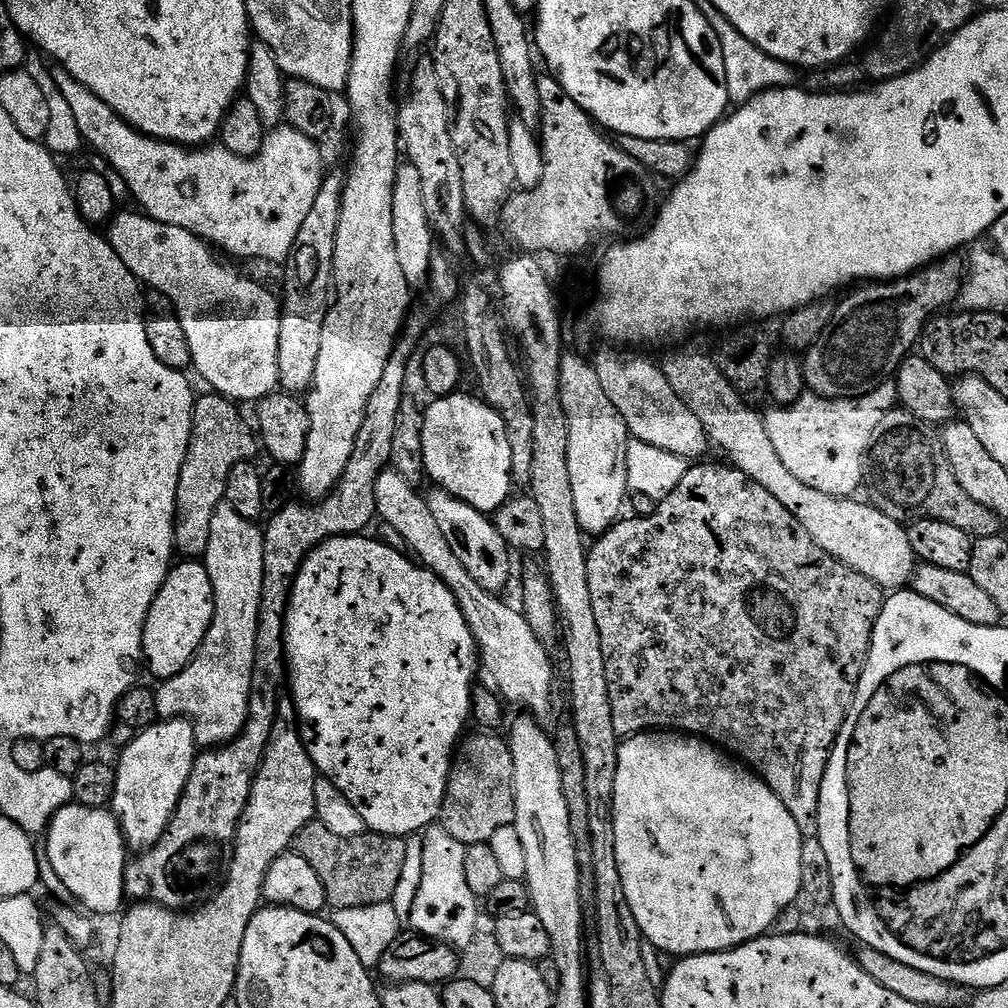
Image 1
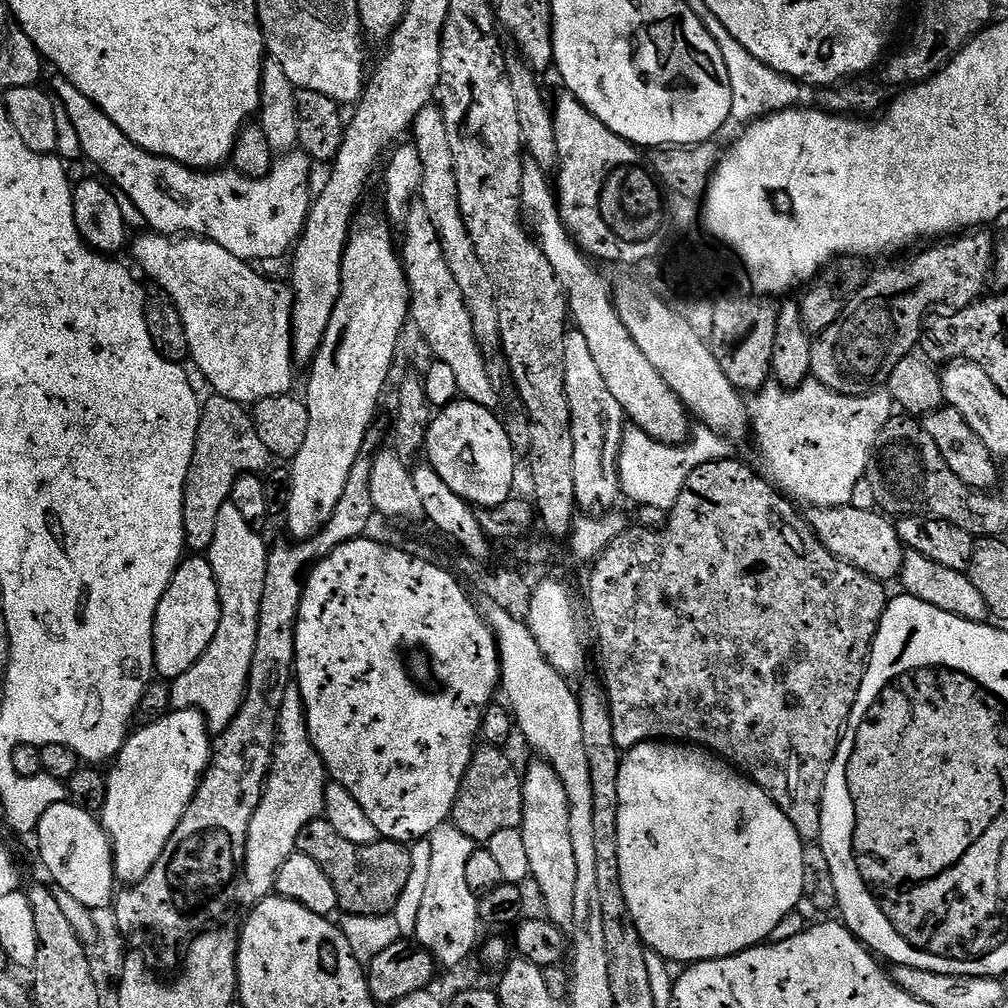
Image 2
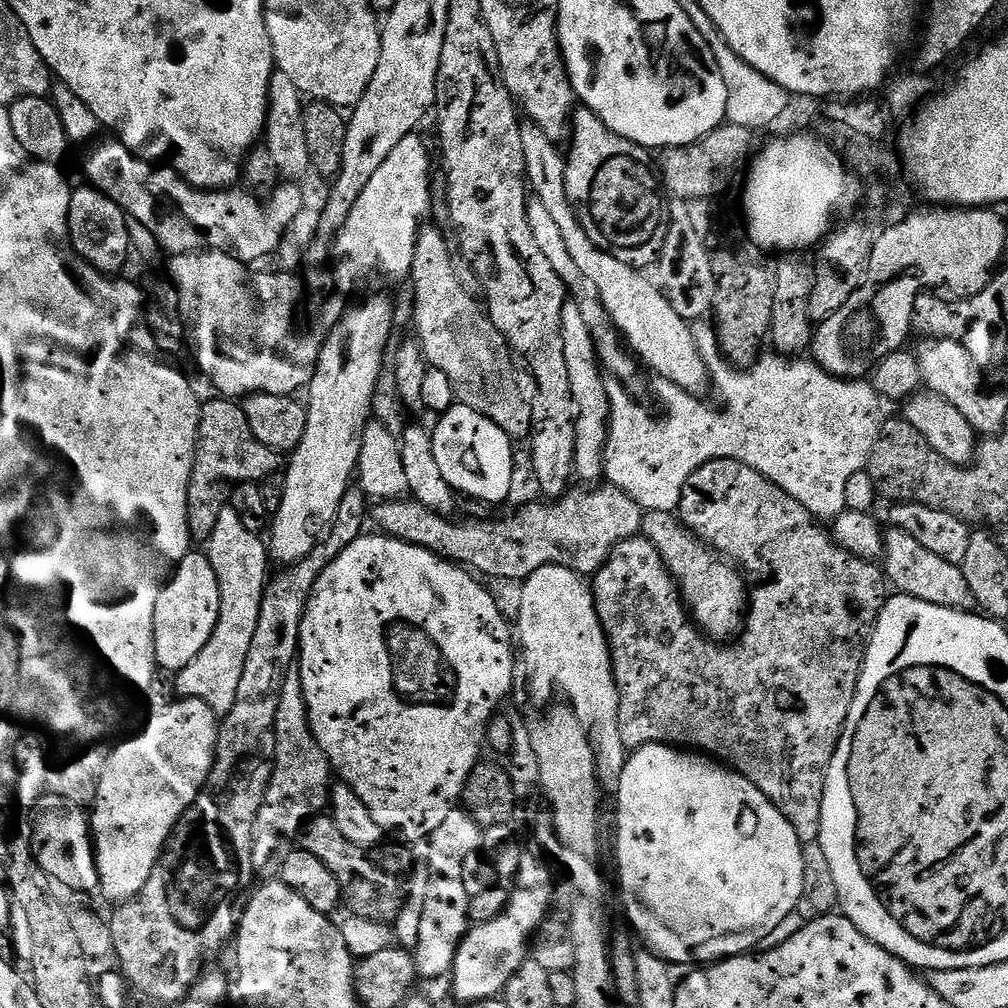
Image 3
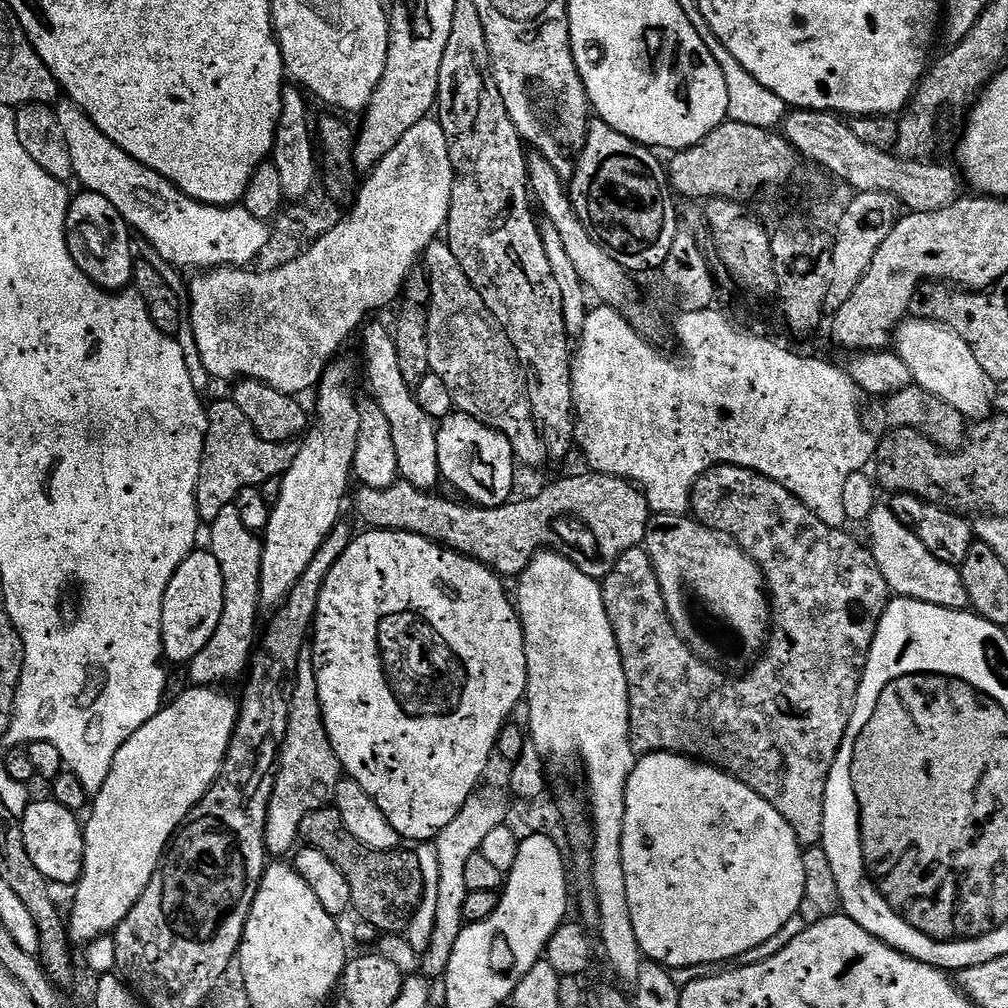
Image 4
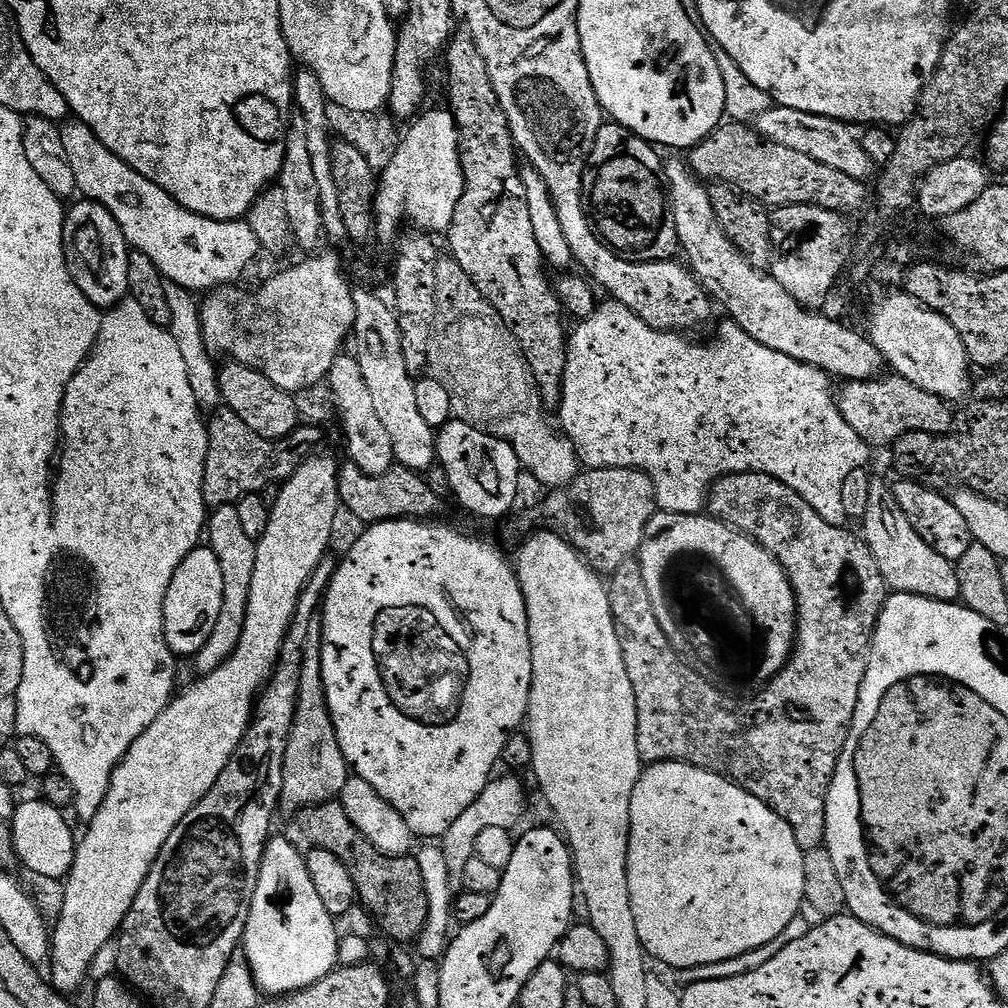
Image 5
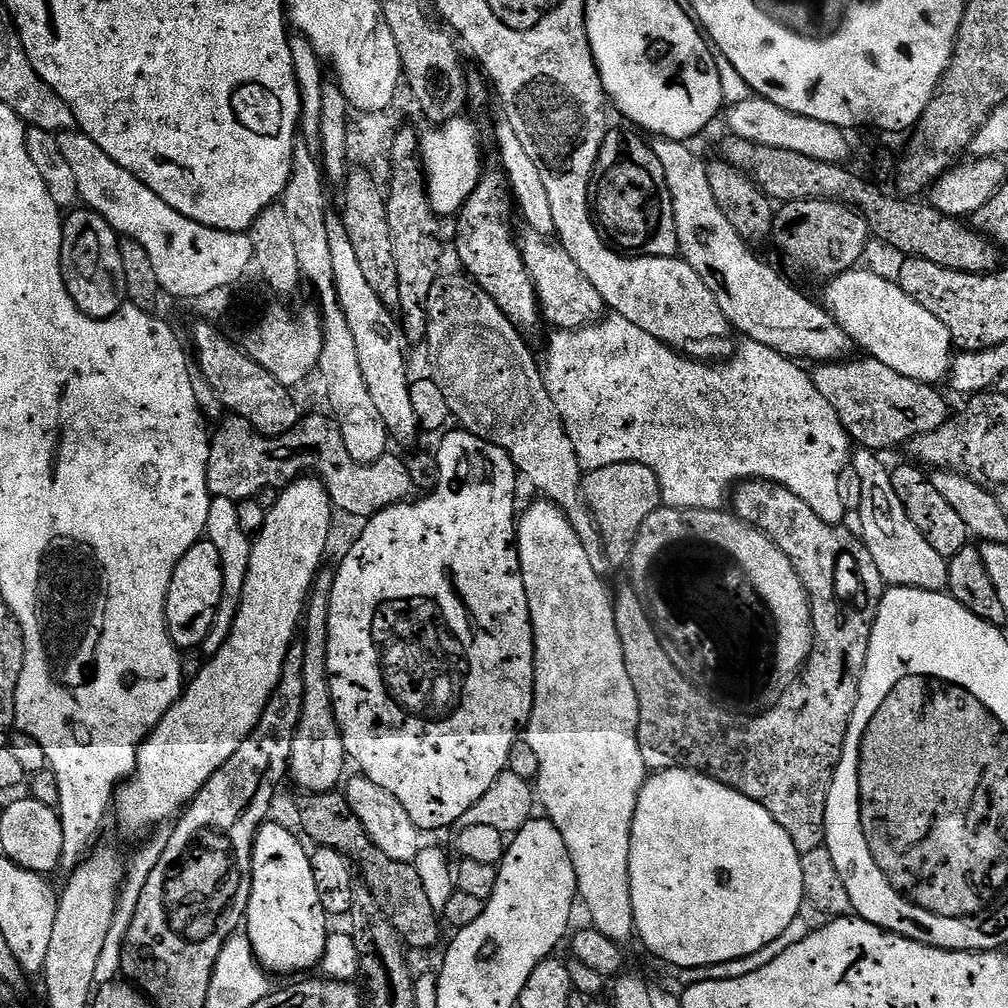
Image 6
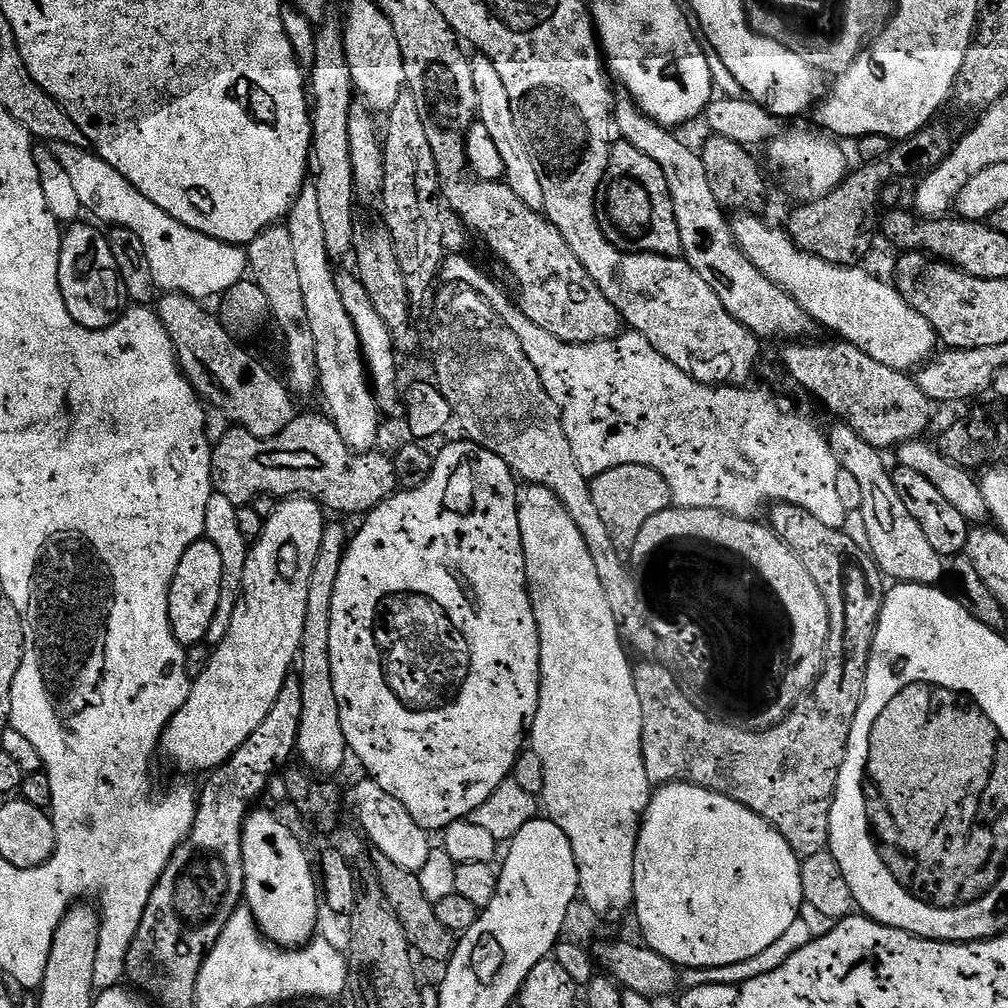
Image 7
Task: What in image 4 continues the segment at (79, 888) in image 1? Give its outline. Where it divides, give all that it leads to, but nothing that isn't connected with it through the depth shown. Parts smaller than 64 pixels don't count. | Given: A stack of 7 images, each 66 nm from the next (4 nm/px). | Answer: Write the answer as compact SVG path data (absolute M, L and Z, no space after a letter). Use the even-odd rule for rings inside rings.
M51 798L33 799L20 820L20 825L22 838L26 838L26 854L30 854L30 862L34 862L34 866L38 866L38 870L42 870L44 877L53 885L75 885L84 869L84 829L77 813L66 810L66 806L62 806L57 800Z

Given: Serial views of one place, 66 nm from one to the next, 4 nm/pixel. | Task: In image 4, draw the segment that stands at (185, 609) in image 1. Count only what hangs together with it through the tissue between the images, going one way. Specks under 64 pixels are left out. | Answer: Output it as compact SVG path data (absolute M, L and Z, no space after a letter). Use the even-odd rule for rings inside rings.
M194 550L174 570L174 578L170 578L170 586L166 586L166 594L162 602L162 642L164 654L173 665L184 666L214 638L214 630L218 630L218 622L222 618L224 605L224 583L222 582L222 566L218 566L218 558L210 550Z

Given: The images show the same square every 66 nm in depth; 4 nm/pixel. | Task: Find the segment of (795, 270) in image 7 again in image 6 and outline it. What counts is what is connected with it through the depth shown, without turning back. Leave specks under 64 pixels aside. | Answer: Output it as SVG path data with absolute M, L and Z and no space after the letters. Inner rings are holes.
M853 270L827 281L822 303L842 330L852 339L857 349L865 348L871 359L906 374L923 384L939 385L947 377L954 359L954 345L950 330L919 304L910 294L900 289L895 279L887 280L876 272Z

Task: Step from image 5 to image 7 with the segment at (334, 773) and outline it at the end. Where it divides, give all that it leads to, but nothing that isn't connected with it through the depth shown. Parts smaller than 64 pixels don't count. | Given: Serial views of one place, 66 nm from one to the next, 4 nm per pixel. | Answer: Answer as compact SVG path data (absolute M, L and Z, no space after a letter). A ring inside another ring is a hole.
M332 522L325 523L324 533L322 534L322 546L318 550L318 558L314 562L314 574L310 574L310 598L306 598L306 626L302 630L302 642L300 643L300 654L298 657L298 675L300 678L300 685L302 686L302 726L298 730L298 738L296 739L296 752L301 756L303 767L317 773L317 774L332 774L328 772L336 772L344 764L344 759L349 759L350 749L346 742L346 734L342 734L342 718L338 710L338 694L334 694L334 678L330 670L330 606L334 602L334 585L338 582L338 570L342 570L342 558L344 552L348 548L348 541L350 539L350 532L347 532L340 524L332 524Z

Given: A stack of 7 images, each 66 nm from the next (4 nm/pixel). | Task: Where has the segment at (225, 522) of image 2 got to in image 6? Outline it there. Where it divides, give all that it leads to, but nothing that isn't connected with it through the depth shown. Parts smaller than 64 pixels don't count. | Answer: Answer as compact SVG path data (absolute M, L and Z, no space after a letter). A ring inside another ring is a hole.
M214 496L210 502L210 514L206 518L208 527L206 539L214 542L214 547L218 550L218 558L222 558L222 602L218 606L214 626L210 626L210 634L204 639L202 645L203 651L208 654L222 650L222 646L230 638L230 630L234 626L234 618L242 602L242 590L246 586L246 570L250 570L252 540L249 533L244 532L238 522L236 506L235 500Z

